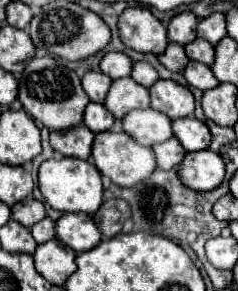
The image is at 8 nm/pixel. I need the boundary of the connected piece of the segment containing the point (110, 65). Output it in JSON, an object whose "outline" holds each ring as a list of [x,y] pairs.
{"outline":[[[119,51],[105,53],[99,65],[101,65],[101,71],[105,75],[109,75],[111,79],[129,77],[131,75],[131,69],[133,69],[133,61],[125,53],[119,53]]]}

